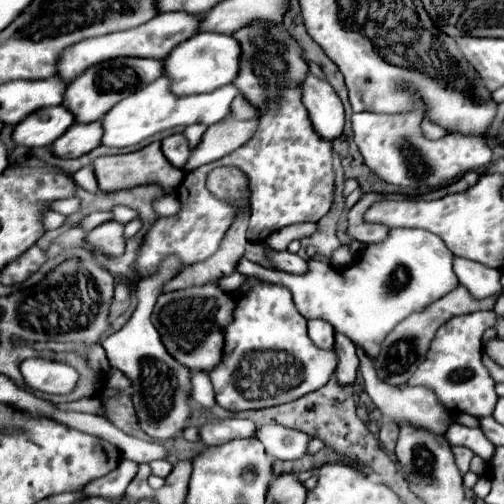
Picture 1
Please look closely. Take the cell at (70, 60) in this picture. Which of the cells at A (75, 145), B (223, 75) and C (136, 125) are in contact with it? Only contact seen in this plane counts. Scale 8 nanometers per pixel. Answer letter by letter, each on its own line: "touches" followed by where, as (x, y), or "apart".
A: apart
B: touches (177, 44)
C: apart

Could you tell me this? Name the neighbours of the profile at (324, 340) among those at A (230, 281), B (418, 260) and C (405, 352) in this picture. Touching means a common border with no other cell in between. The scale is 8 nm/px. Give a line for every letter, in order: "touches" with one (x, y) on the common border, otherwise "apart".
A: apart
B: touches (325, 320)
C: apart

